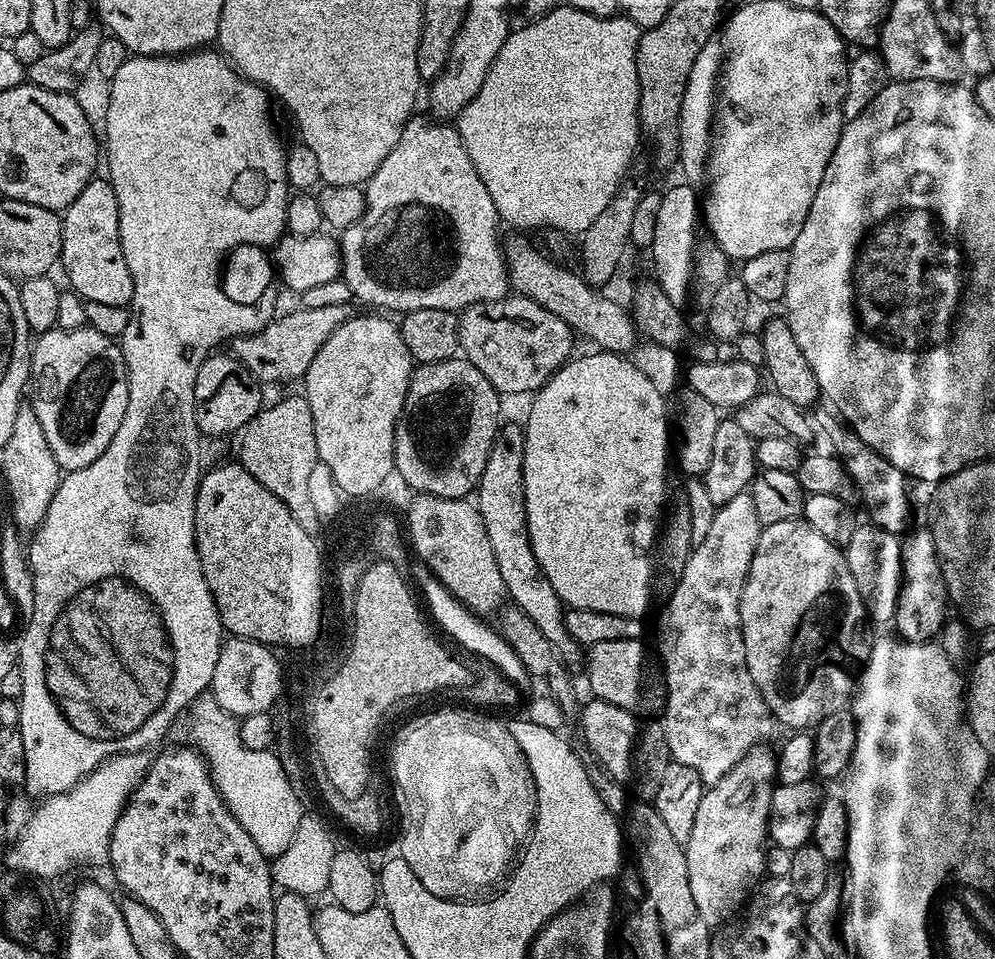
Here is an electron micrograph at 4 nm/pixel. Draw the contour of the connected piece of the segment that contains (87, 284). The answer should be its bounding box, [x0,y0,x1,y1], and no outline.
[60,178,134,308]

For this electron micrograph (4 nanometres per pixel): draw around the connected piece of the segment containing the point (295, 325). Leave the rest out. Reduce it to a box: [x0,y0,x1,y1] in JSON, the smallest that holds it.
[230,304,354,385]

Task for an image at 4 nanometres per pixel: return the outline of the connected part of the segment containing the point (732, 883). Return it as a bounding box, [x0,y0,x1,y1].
[682,746,777,930]

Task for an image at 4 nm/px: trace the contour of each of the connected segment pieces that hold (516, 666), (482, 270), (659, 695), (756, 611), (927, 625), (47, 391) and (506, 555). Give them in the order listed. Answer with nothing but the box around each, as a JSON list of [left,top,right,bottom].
[[415,563,530,694],[338,114,510,314],[586,638,664,714],[740,518,872,730],[894,526,949,642],[30,327,128,472],[474,423,581,666]]

